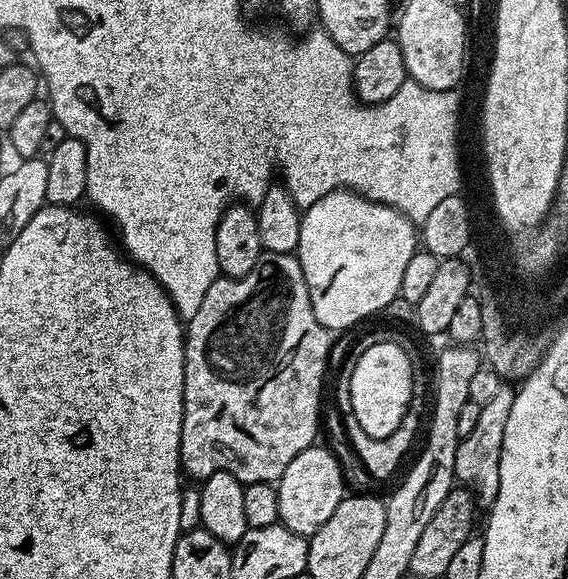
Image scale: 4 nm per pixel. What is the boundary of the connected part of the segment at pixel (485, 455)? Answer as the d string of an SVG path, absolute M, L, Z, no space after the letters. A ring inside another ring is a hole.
M501 386L490 402L480 405L478 422L474 430L466 434L456 448L454 458L455 479L469 489L481 509L491 509L500 485L500 463L502 462L502 434L506 434L506 422L510 418L510 406L514 406L516 392L511 387Z

